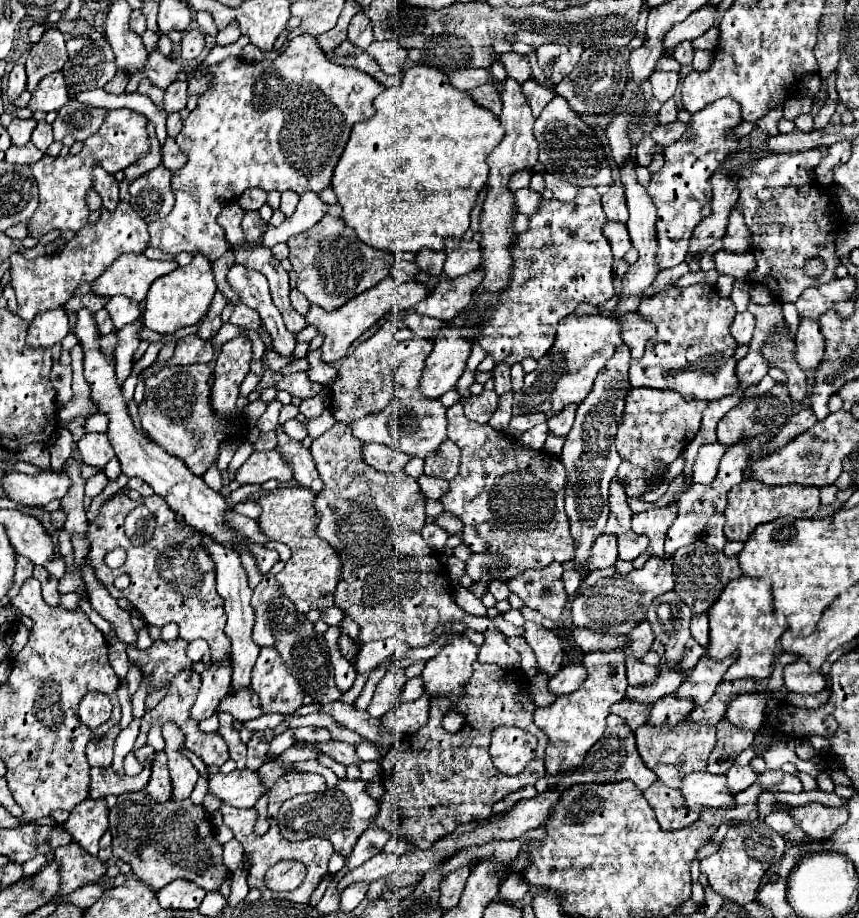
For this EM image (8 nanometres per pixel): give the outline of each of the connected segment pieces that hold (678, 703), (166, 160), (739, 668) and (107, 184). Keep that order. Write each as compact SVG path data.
M665 695L663 699L659 699L647 717L647 725L653 727L675 727L681 719L687 717L687 713L693 711L693 705L687 699L675 699L673 695Z
M167 137L163 147L161 147L161 153L163 153L163 165L169 169L169 171L177 171L177 167L181 167L181 163L185 163L185 155L181 155L175 139Z
M739 577L733 579L721 597L709 607L709 645L705 647L705 653L713 661L723 661L725 657L739 653L735 663L727 669L723 681L735 681L735 679L765 679L771 675L773 667L773 653L777 639L781 637L781 631L775 629L773 619L773 597L771 587L767 579L749 579Z
M101 165L93 167L93 189L101 195L103 205L107 209L111 209L113 205L117 205L119 201L119 187L117 187L117 179L109 173L103 171Z

